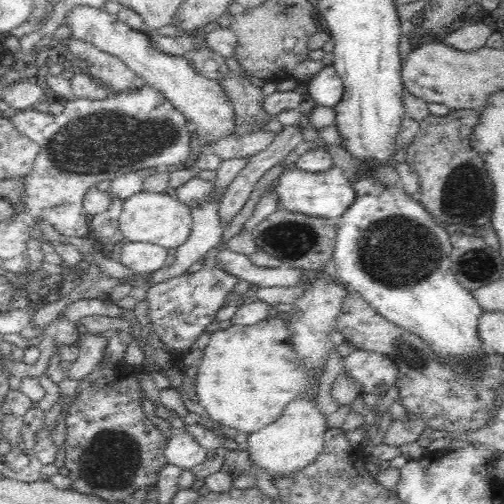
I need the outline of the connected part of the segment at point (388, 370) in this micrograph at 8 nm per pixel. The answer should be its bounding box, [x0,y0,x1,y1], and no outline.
[343,350,398,400]

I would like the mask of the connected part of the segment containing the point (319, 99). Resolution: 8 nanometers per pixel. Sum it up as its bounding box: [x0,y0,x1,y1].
[307,65,344,108]

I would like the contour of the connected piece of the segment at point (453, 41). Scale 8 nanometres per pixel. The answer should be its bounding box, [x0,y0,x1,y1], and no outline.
[443,16,493,52]

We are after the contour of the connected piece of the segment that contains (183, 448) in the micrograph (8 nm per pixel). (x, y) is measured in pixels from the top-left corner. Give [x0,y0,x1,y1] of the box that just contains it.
[165,430,207,470]

